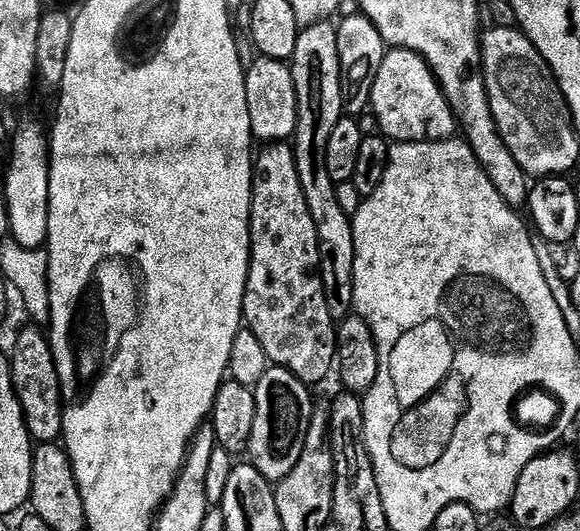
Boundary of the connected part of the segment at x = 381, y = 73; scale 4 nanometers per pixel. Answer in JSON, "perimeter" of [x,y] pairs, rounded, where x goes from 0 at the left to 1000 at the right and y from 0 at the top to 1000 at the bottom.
{"perimeter":[[[671,90],[641,160],[638,213],[648,218],[671,267],[734,266],[753,256],[752,205],[745,200],[748,147],[731,109],[705,92]]]}

